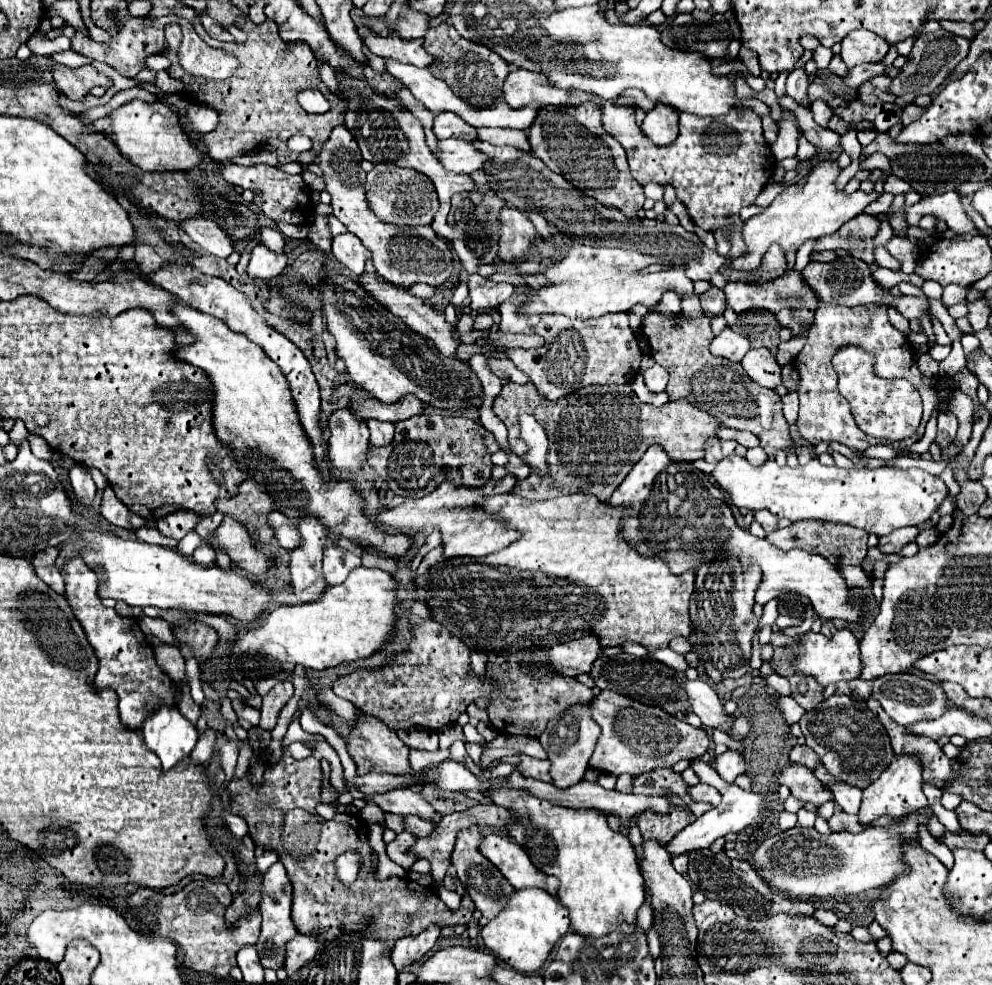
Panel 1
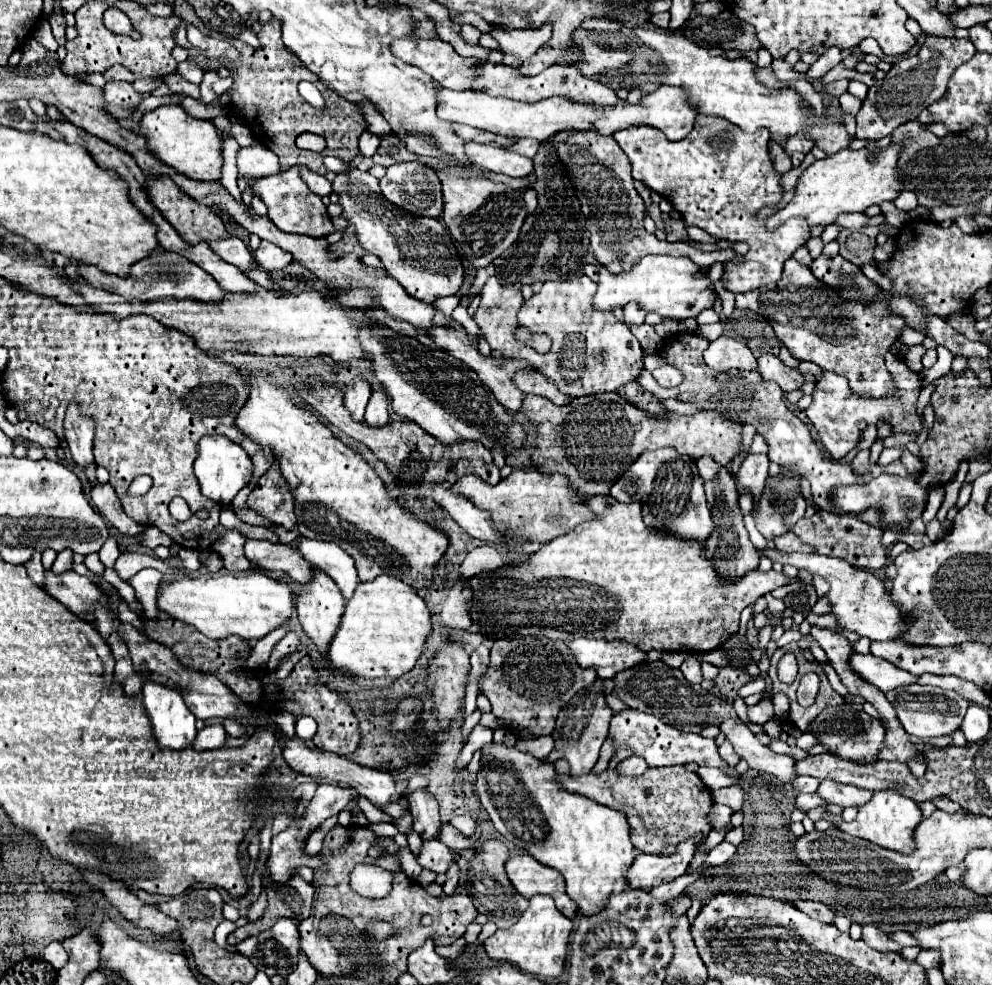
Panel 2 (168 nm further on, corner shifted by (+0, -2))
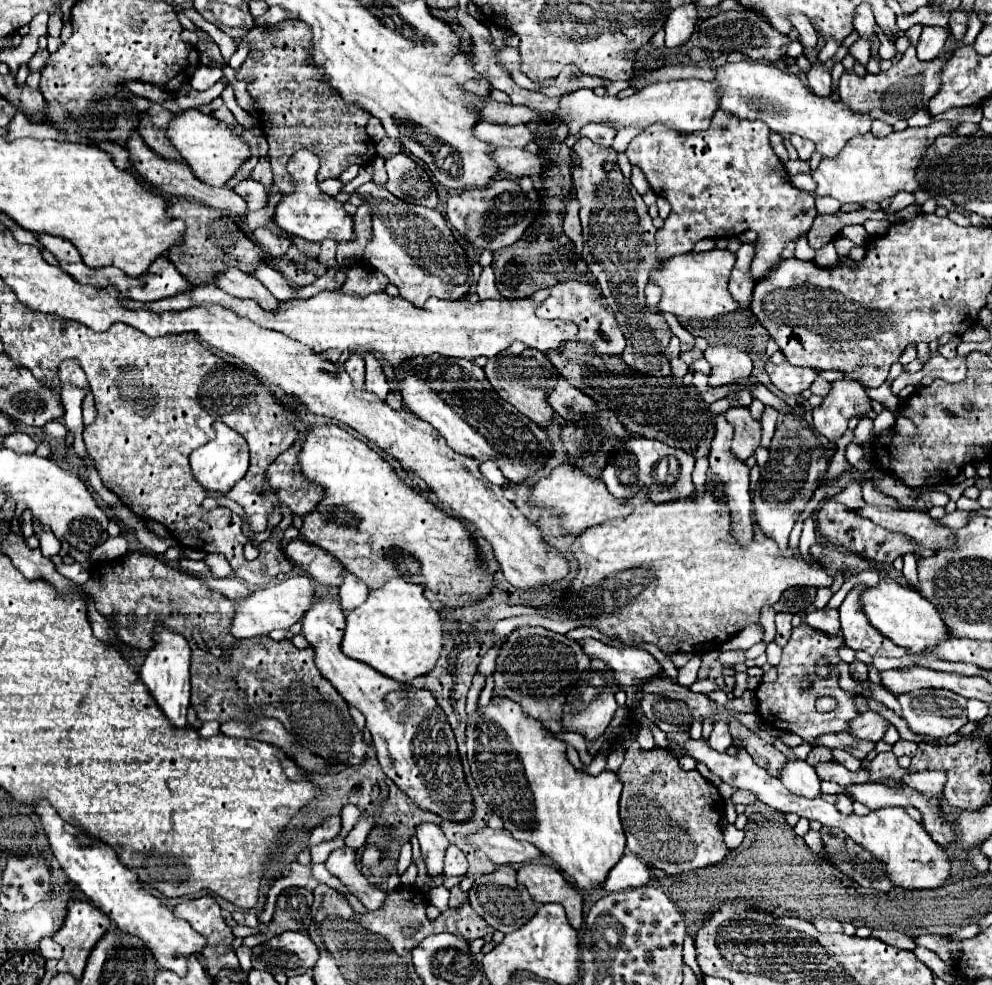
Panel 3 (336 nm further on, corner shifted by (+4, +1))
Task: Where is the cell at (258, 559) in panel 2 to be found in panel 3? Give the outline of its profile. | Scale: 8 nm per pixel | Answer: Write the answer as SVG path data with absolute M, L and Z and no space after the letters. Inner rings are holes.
M294 539L286 547L286 555L294 565L302 567L320 585L338 587L342 583L344 565L322 547L312 545L304 539Z

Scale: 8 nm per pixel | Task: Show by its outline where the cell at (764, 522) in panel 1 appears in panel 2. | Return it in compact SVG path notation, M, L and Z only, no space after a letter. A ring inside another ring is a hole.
M792 532L774 538L774 546L782 552L812 552L812 546L804 546L804 542L800 542Z

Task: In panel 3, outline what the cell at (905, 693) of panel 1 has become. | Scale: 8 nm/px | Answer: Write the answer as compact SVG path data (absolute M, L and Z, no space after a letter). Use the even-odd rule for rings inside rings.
M916 691L898 697L902 717L910 729L920 735L948 737L958 733L966 723L966 699L950 691Z

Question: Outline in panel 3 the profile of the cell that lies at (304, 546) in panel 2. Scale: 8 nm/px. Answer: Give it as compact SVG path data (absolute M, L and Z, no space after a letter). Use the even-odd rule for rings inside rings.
M344 571L344 583L340 585L340 603L342 609L354 609L358 605L362 605L368 599L370 589L366 587L364 581L360 581L356 575L350 575L348 571Z

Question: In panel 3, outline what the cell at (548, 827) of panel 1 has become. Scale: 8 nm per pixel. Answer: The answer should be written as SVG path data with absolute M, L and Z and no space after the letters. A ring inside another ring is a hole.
M492 695L486 707L476 707L474 717L466 725L466 745L468 763L478 791L486 793L492 811L504 819L504 827L514 835L514 839L536 845L566 877L574 881L580 891L600 887L608 877L608 871L626 851L626 837L618 817L618 801L622 793L618 775L612 771L588 775L570 765L566 759L566 743L556 739L540 721L528 717L516 701L506 697L502 699L500 695Z

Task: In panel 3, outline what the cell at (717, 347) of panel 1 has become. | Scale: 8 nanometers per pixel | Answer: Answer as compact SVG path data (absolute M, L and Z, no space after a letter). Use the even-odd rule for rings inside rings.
M716 345L704 351L704 357L710 363L710 387L722 387L734 381L747 379L752 373L752 361L748 353L732 345Z

